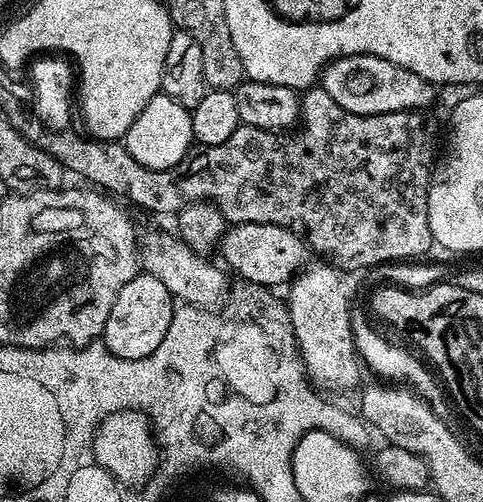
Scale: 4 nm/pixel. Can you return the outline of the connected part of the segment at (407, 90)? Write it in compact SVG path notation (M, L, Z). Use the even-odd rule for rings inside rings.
M343 55L328 63L321 72L321 86L341 109L358 115L380 115L394 111L423 111L437 99L436 84L393 65L376 55Z

